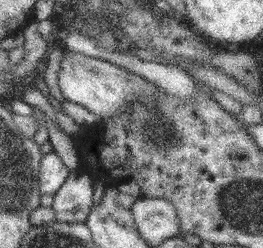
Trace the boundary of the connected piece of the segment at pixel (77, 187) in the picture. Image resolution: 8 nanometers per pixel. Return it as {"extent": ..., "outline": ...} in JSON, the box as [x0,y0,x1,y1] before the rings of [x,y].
{"extent":[52,173,95,223],"outline":[[[70,173],[54,195],[52,208],[57,222],[84,223],[95,205],[94,179],[89,173]]]}

